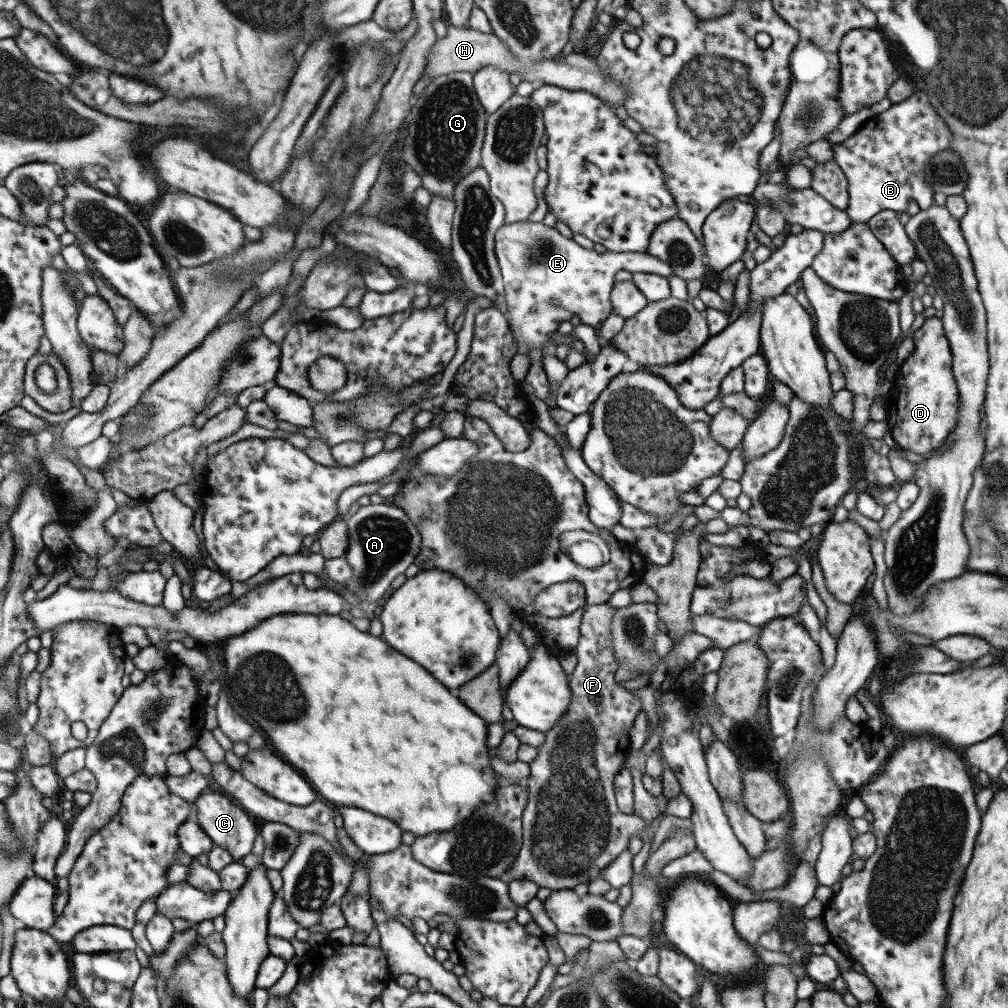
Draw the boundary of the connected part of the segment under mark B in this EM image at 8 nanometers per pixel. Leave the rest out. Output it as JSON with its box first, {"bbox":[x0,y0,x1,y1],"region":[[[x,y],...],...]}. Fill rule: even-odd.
{"bbox":[832,91,948,223],"region":[[[915,91],[877,116],[871,116],[851,138],[832,146],[833,159],[847,179],[848,206],[844,211],[850,223],[867,223],[881,211],[897,214],[915,202],[919,211],[933,204],[933,192],[923,182],[923,165],[929,158],[948,149],[947,126],[928,104],[927,94]]]}

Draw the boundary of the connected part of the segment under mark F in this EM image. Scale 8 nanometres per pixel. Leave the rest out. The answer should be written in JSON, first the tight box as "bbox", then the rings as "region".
{"bbox":[500,603,650,890],"region":[[[605,603],[584,606],[581,632],[573,650],[576,664],[568,675],[570,705],[550,730],[543,732],[543,744],[537,746],[536,757],[528,764],[527,803],[521,813],[523,842],[511,867],[500,876],[505,884],[525,879],[541,888],[553,890],[583,888],[583,884],[587,885],[590,880],[596,879],[597,872],[601,872],[627,848],[631,836],[641,839],[644,829],[649,826],[650,821],[619,812],[613,792],[613,781],[624,773],[623,763],[630,752],[629,728],[633,725],[635,715],[641,711],[641,700],[630,692],[633,685],[619,685],[613,678],[617,661],[610,645],[615,612],[614,607]]]}

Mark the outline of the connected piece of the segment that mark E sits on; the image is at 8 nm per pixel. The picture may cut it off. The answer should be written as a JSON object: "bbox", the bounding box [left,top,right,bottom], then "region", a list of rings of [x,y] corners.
{"bbox":[493,221,673,354],"region":[[[522,221],[502,225],[494,232],[493,253],[497,259],[497,267],[502,278],[503,298],[505,300],[505,314],[507,328],[513,335],[517,353],[525,354],[529,351],[542,351],[551,332],[558,330],[561,320],[569,320],[571,316],[578,316],[582,324],[595,329],[599,322],[603,322],[612,312],[610,290],[613,286],[613,276],[619,270],[633,273],[641,271],[664,276],[666,279],[673,275],[667,262],[655,256],[637,252],[595,252],[585,249],[575,243],[573,239],[562,236],[554,227],[549,228],[542,222]]]}

